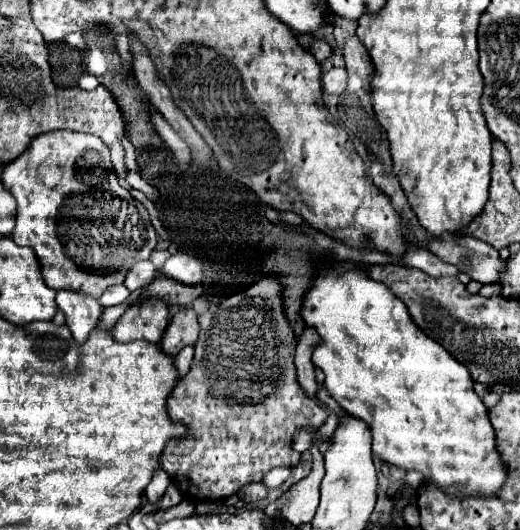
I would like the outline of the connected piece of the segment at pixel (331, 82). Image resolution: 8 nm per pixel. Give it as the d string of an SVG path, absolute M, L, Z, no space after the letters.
M334 67L322 75L324 91L334 93L334 95L340 95L346 89L346 81L348 81L348 73L346 69L340 69L340 67Z

